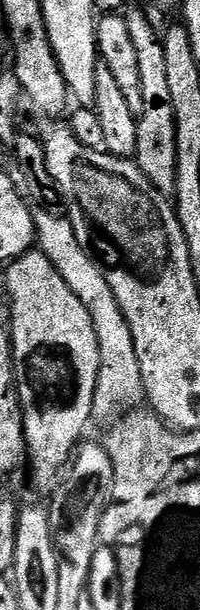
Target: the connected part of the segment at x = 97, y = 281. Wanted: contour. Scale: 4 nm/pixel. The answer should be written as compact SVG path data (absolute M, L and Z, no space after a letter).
M46 211L36 212L35 232L38 248L54 263L57 271L61 271L61 279L65 279L65 283L73 287L73 295L77 295L81 303L85 303L93 319L93 327L97 331L101 363L95 392L95 417L103 421L109 420L110 417L122 418L128 411L144 404L145 394L141 367L137 363L135 340L129 331L129 323L109 287L107 275L81 247L81 243L77 243L77 235L66 216Z

